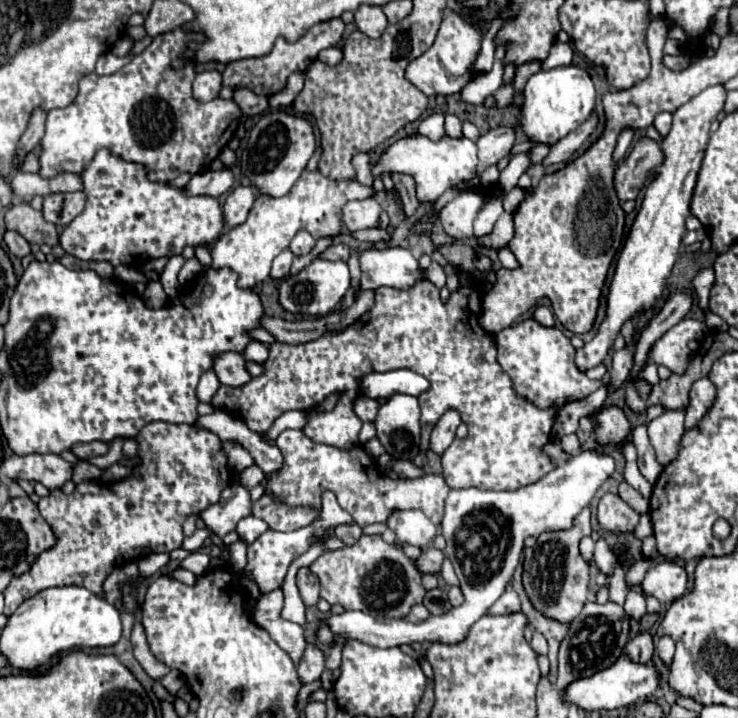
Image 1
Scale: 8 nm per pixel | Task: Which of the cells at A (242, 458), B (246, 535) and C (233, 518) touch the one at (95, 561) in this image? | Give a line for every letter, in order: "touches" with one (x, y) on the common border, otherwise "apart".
A: touches (226, 455)
B: apart
C: touches (217, 500)

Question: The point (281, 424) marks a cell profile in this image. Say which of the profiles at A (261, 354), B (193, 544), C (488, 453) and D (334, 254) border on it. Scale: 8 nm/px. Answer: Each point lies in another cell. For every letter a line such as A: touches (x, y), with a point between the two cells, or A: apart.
A: apart
B: apart
C: touches (285, 412)
D: apart

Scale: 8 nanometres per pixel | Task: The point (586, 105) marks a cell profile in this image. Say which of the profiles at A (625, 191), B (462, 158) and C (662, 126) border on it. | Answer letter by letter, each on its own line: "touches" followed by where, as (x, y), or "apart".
A: apart
B: apart
C: apart

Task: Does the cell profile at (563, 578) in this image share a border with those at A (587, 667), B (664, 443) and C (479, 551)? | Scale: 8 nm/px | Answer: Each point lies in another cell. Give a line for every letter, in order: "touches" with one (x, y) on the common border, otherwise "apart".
A: touches (580, 612)
B: apart
C: touches (562, 529)

